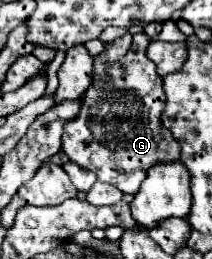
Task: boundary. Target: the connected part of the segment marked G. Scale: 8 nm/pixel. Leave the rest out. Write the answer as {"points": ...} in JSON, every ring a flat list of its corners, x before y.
{"points":[[146,32,136,34,134,42,122,62,118,66,110,66,110,74,106,74,106,82,102,86,90,86,82,98,82,110,74,118,74,122,68,122,64,126,62,134,62,152,76,162,78,166,94,172,100,182,112,184,124,194,136,194,142,180,146,178,146,172,150,166,158,162,174,162,178,160,178,142,174,142,174,136,170,130,166,130,160,122,160,114,164,110,164,90,162,90,162,78,158,76,152,60,146,56,146,46,150,44,150,36]]}

